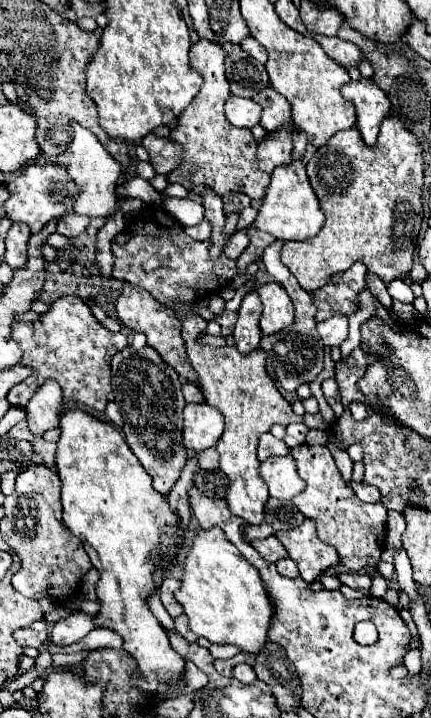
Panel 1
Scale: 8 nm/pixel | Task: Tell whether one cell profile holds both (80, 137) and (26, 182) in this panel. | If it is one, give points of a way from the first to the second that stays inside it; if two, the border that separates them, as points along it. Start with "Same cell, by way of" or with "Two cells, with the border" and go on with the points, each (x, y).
Two cells, with the border (32, 164), (52, 163), (56, 166), (63, 166), (68, 178), (72, 179), (72, 182), (75, 182), (76, 186), (79, 186), (80, 189)

